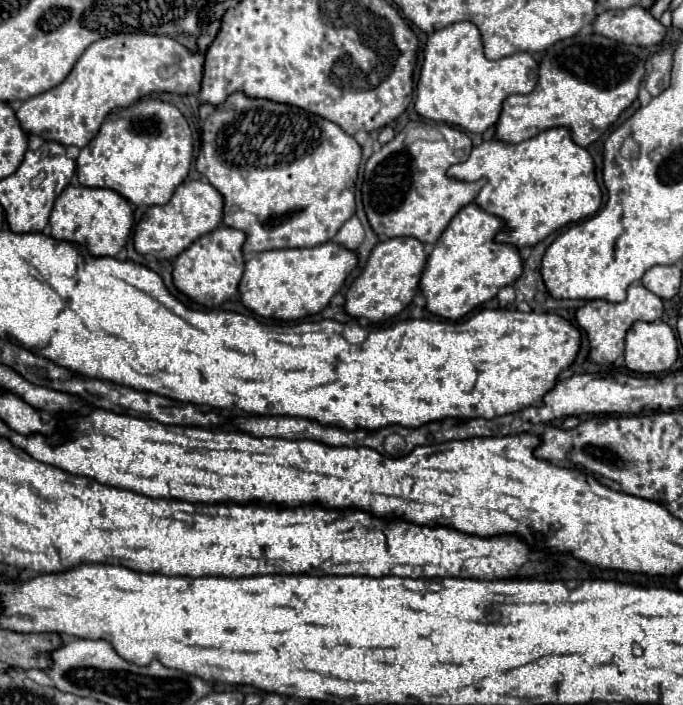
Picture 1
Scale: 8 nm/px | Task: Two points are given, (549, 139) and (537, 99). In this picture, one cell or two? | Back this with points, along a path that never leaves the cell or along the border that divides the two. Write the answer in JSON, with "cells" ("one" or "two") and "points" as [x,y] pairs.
{"cells":"two","points":[[495,137],[510,144],[517,144],[537,136],[540,132],[544,132],[544,130],[565,126],[572,131],[572,140],[578,146],[590,148]]}

